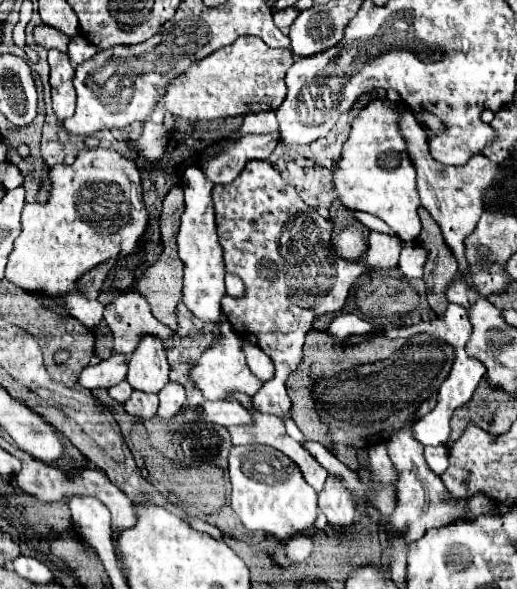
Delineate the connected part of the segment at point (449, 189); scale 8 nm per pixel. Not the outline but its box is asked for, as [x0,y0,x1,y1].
[389,93,499,277]

